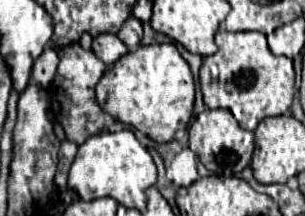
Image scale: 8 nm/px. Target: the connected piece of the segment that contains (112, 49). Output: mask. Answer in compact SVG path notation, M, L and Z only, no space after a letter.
M101 34L101 36L93 38L93 52L99 60L103 60L107 66L111 66L123 54L127 54L127 46L115 34Z

